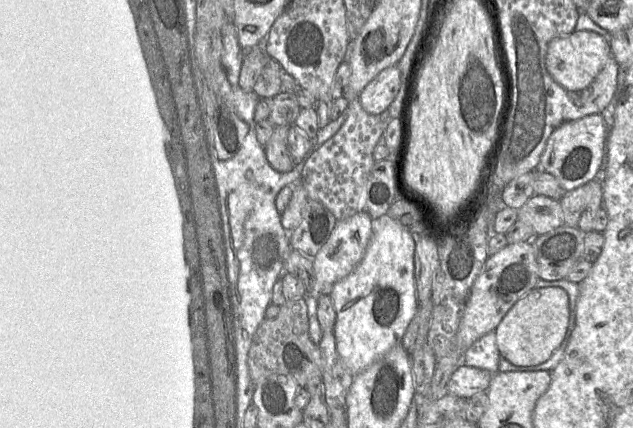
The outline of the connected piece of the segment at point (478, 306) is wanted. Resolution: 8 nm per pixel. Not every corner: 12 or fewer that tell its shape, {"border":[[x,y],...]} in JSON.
{"border":[[532,241],[488,256],[452,352],[439,359],[432,402],[447,394],[467,349],[494,331],[540,279]]}

